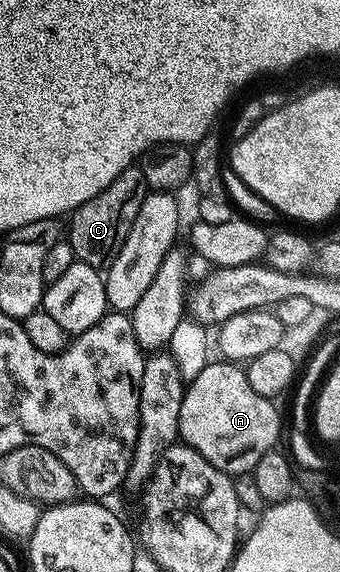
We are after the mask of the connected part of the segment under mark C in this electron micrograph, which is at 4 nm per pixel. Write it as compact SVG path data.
M137 165L130 166L104 192L92 196L74 213L69 215L70 234L68 241L74 249L74 256L77 261L88 264L95 268L105 267L120 252L128 232L132 228L132 220L136 220L136 212L140 212L140 204L146 199L148 187L144 176Z

